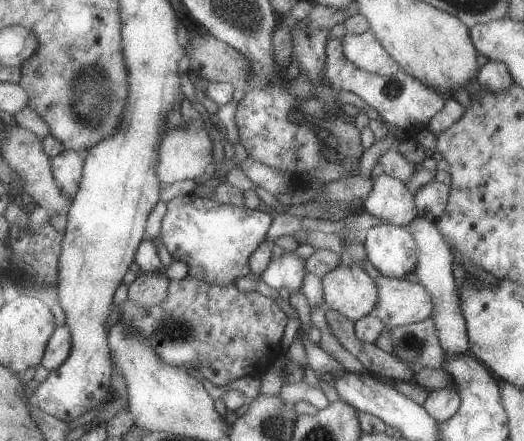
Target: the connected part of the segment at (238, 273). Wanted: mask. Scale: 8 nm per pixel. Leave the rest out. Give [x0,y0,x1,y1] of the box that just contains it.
[162,194,273,285]

